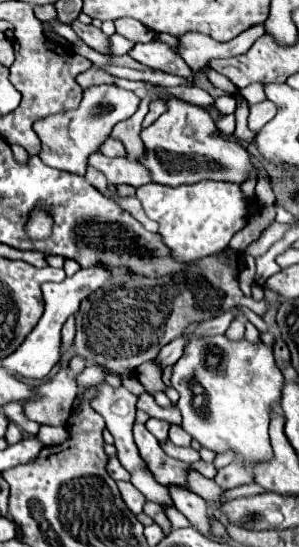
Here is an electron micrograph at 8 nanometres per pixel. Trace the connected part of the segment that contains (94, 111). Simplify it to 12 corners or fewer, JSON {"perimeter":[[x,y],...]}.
{"perimeter":[[85,89],[79,109],[35,123],[41,161],[85,175],[87,157],[141,99]]}

